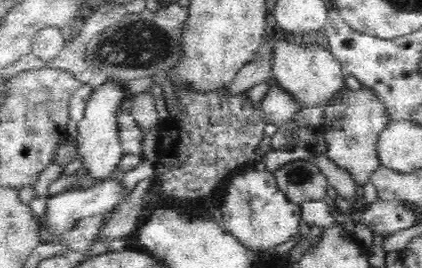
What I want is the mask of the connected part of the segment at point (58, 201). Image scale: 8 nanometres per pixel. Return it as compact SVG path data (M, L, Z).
M106 178L100 184L80 190L66 190L47 200L47 229L58 236L82 217L108 215L123 199L125 180Z

